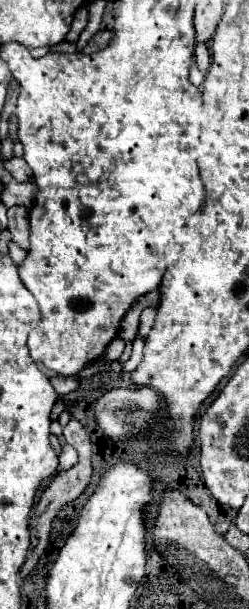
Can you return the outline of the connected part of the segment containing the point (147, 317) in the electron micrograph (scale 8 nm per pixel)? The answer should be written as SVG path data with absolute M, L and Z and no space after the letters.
M144 308L142 316L140 316L140 330L138 334L140 336L148 336L148 332L152 330L152 324L154 324L154 316L156 316L156 308Z

